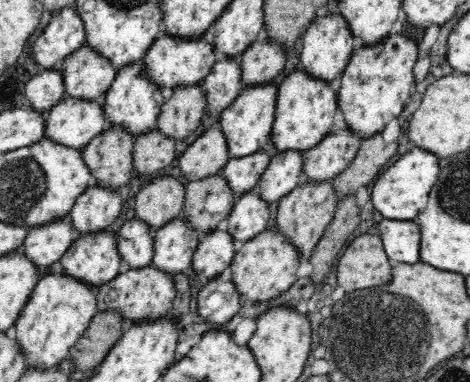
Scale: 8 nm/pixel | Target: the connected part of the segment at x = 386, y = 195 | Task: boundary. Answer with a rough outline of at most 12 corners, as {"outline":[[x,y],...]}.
{"outline":[[418,146],[372,186],[375,210],[416,218],[438,180],[435,154]]}

